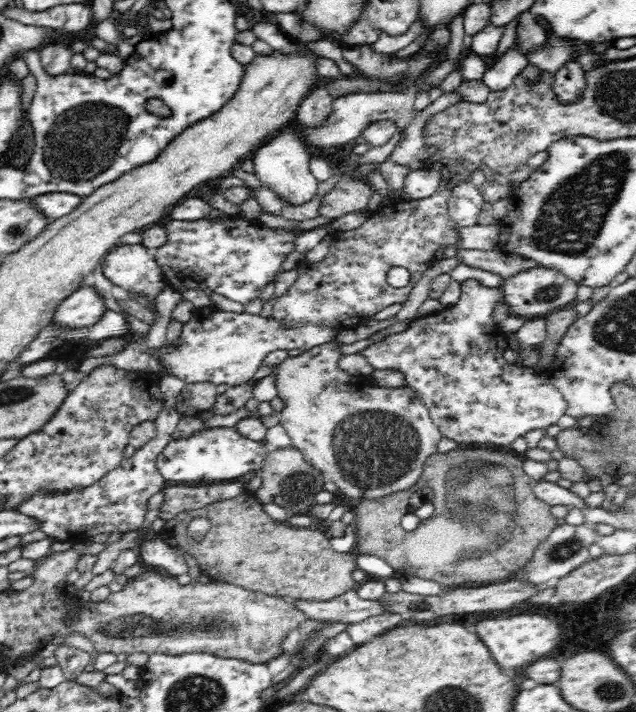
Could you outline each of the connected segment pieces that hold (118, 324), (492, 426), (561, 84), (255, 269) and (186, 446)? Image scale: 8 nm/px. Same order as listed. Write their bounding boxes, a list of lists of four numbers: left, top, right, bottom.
[[67,310,133,342],[362,278,572,448],[554,56,584,101],[151,216,299,304],[157,428,268,485]]

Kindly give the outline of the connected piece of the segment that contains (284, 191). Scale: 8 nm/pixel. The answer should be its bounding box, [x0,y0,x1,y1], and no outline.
[251,124,318,206]

